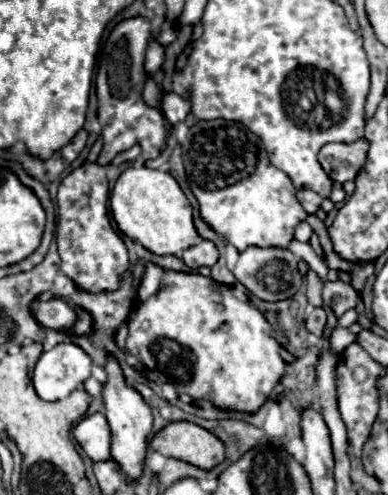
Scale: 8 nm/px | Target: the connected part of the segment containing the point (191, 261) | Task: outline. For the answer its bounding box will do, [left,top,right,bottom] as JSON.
[181,241,219,269]

